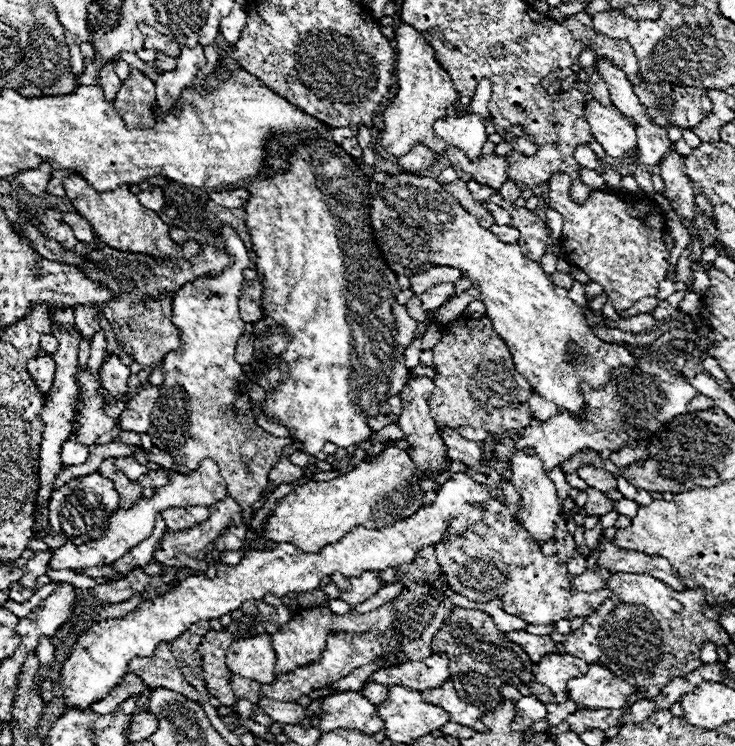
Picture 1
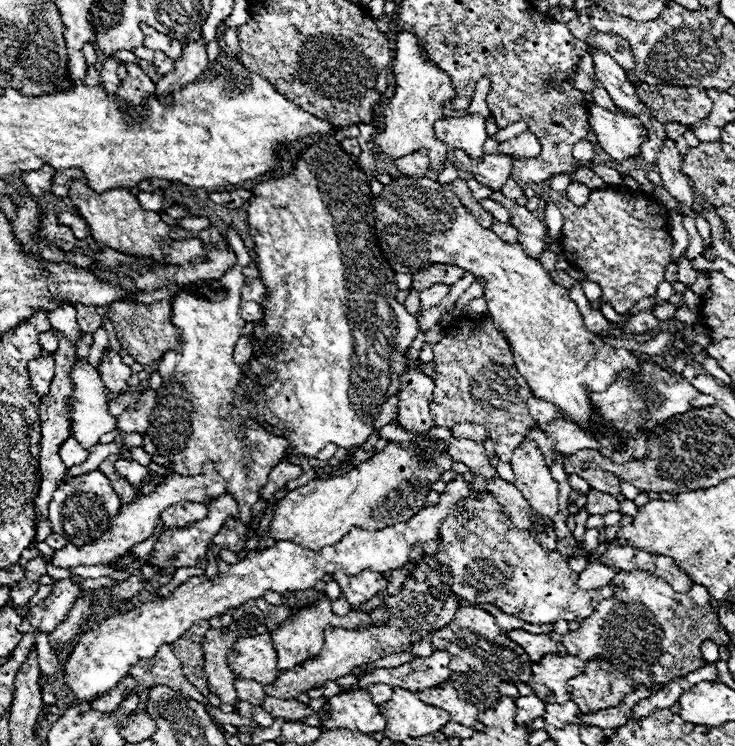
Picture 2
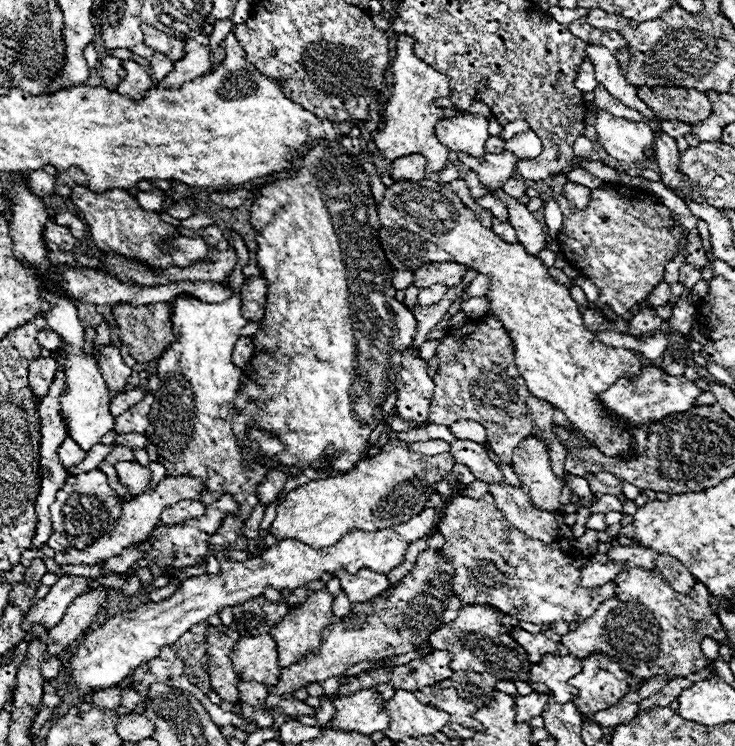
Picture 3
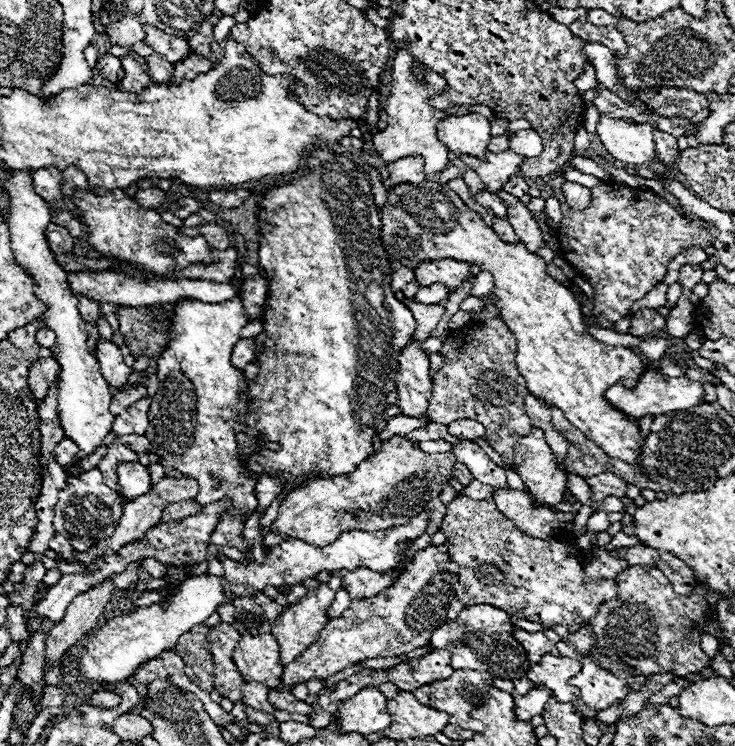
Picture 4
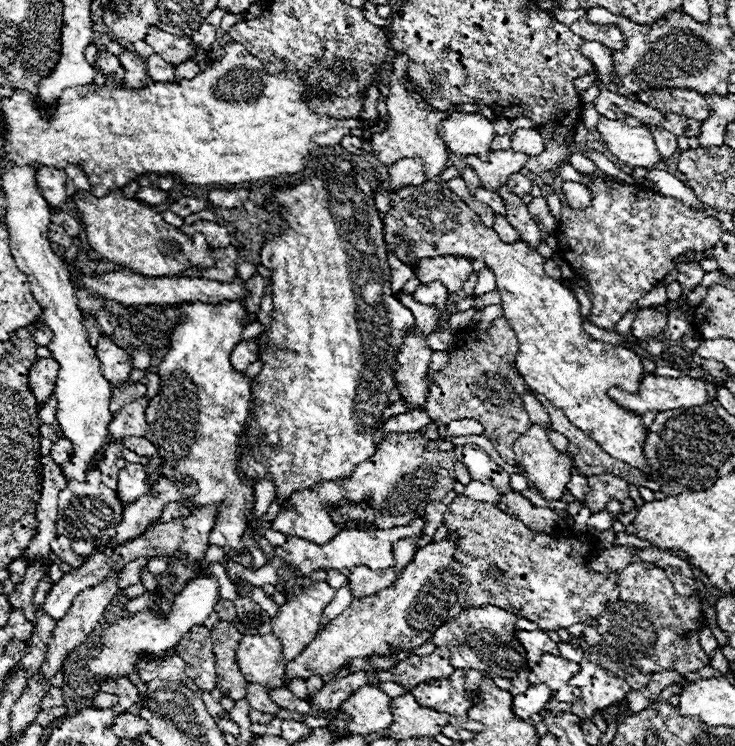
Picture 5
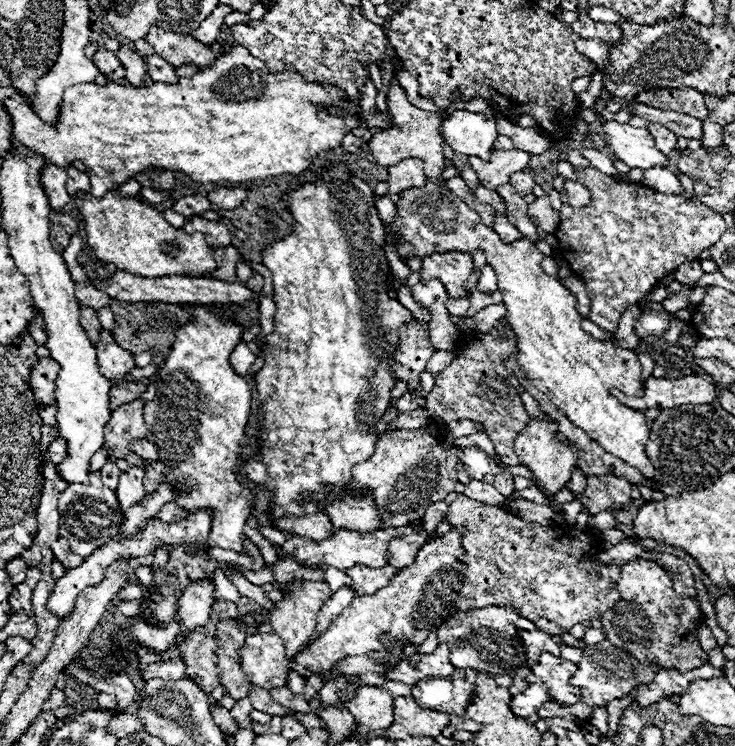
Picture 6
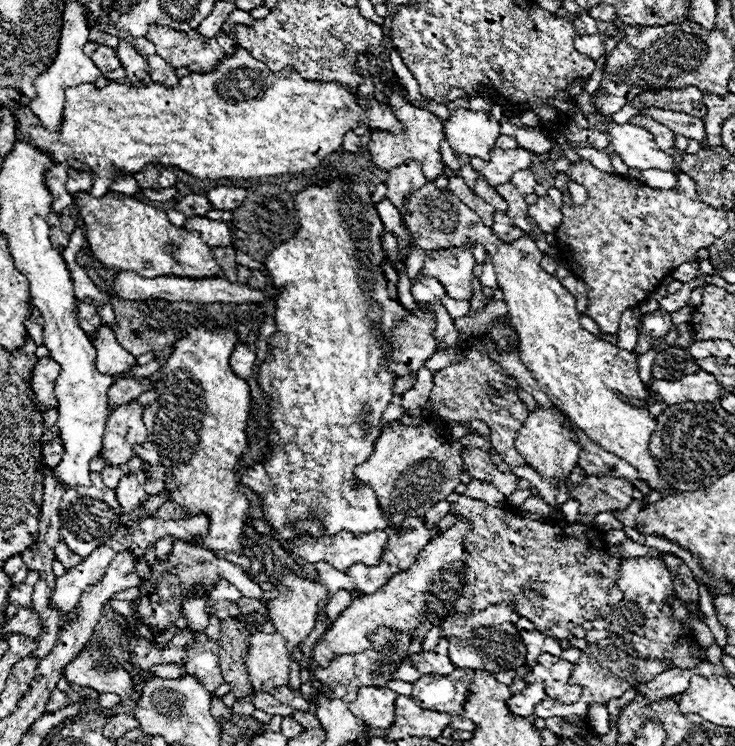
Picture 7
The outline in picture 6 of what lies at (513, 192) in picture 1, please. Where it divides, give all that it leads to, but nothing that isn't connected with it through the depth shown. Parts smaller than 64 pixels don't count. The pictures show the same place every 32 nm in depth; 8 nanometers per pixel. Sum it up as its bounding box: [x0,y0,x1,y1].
[510,170,536,198]

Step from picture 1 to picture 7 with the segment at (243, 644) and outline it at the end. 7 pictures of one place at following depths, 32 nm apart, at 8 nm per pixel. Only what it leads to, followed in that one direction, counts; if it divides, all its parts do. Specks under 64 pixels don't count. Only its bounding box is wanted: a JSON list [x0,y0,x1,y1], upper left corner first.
[246,632,290,692]

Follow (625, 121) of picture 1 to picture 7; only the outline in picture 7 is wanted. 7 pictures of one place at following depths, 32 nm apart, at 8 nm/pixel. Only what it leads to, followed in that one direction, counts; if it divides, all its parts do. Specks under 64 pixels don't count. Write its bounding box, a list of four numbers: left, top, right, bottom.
[608,124,676,172]

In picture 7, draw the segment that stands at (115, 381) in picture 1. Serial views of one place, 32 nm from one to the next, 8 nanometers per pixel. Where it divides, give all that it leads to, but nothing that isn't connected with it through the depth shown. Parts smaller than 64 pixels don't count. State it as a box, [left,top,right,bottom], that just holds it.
[92,326,136,378]

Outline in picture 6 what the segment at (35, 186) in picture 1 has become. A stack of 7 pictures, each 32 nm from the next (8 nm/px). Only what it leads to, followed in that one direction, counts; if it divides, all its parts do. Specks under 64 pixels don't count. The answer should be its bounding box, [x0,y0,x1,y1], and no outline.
[42,166,70,210]

